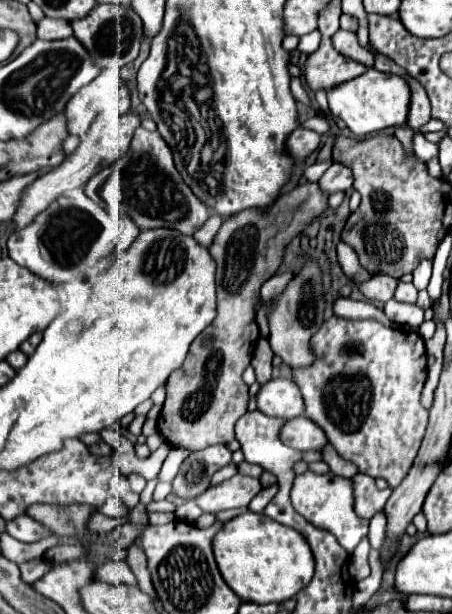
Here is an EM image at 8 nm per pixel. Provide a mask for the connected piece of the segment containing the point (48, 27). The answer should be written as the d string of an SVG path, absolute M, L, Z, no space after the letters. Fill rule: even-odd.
M44 17L38 21L38 37L40 39L66 39L72 35L72 27L66 19L50 19Z

